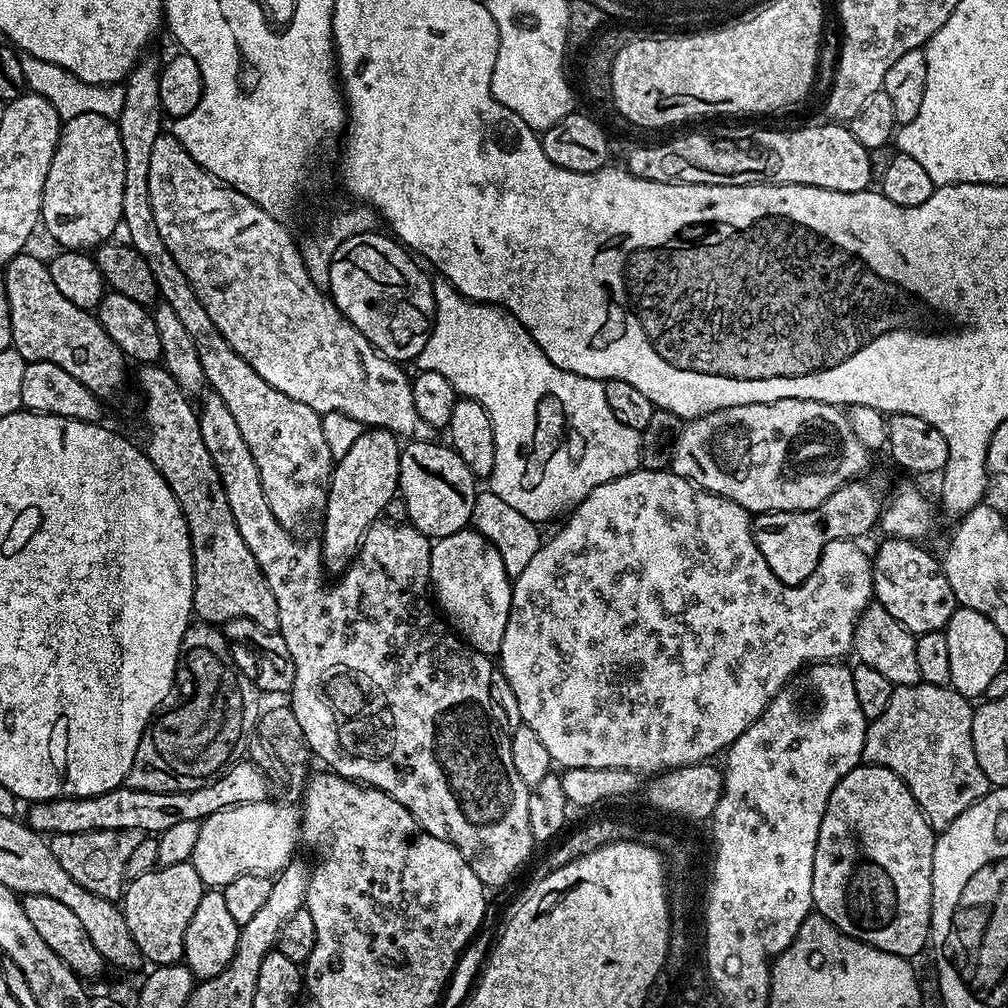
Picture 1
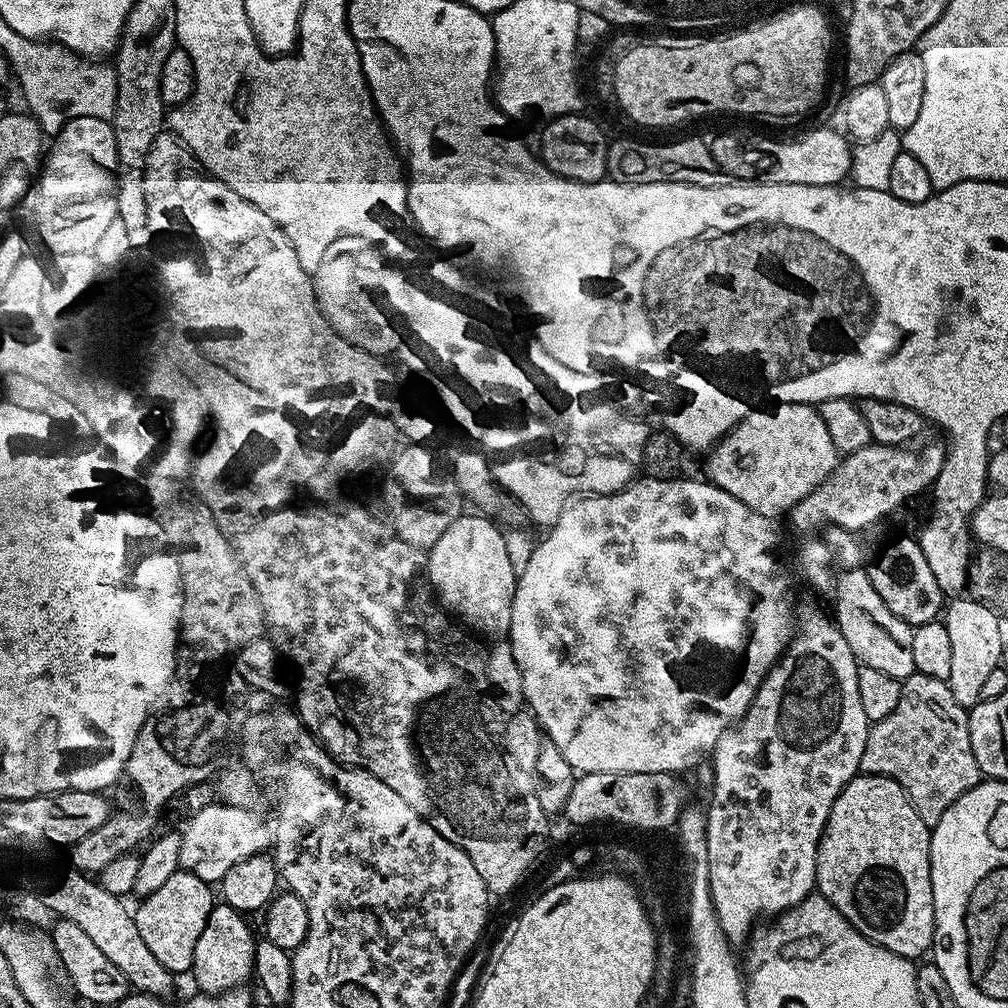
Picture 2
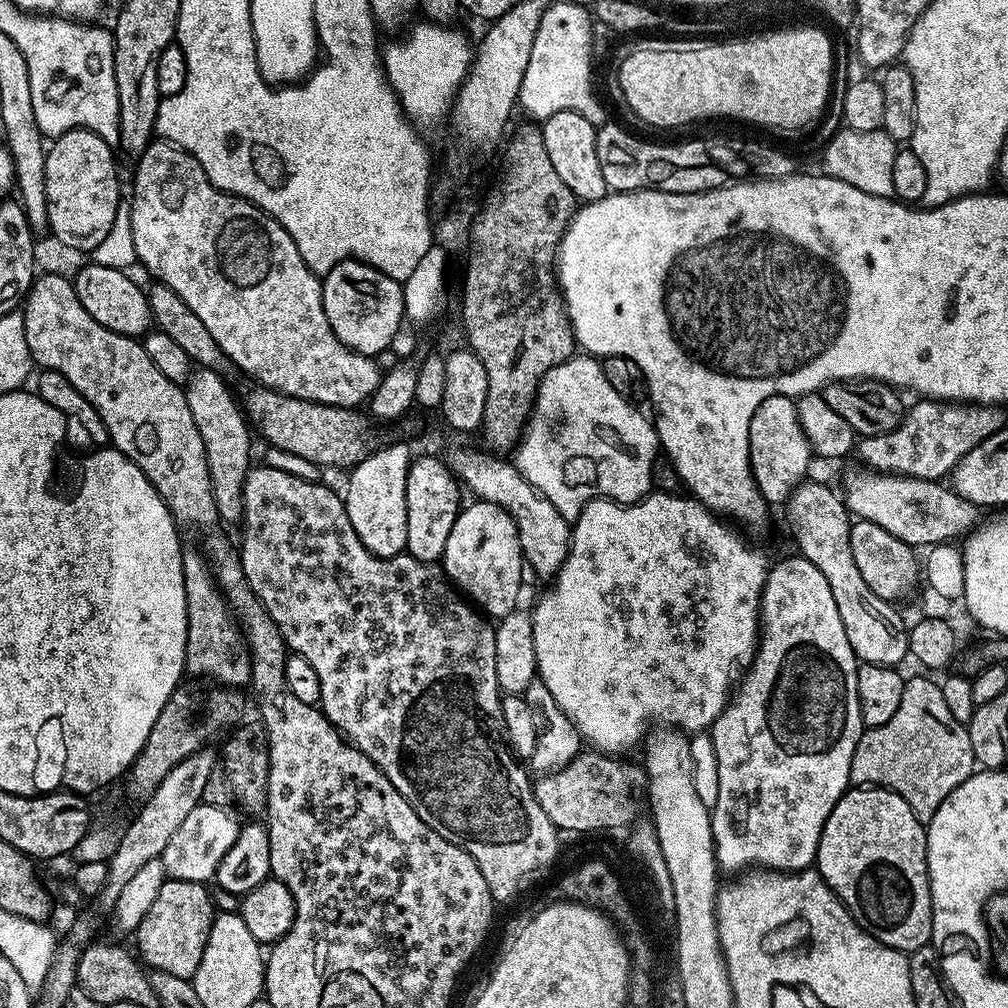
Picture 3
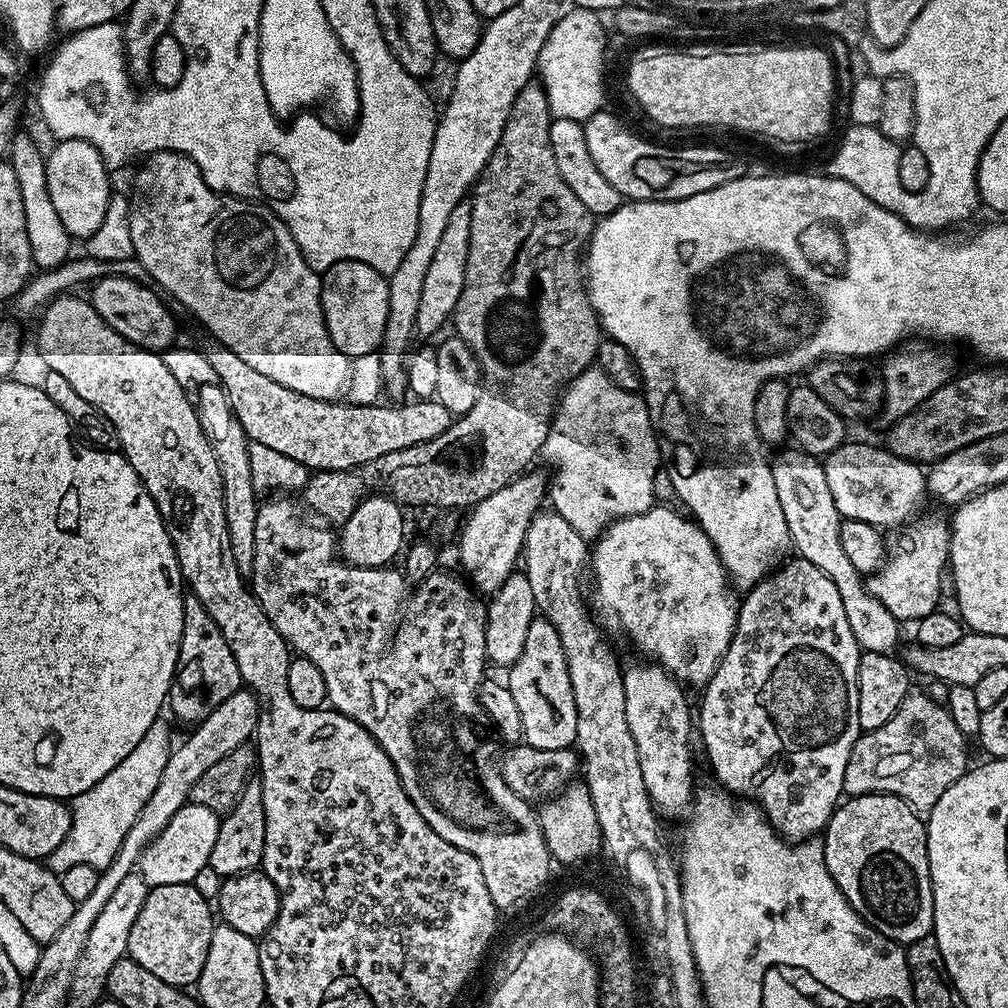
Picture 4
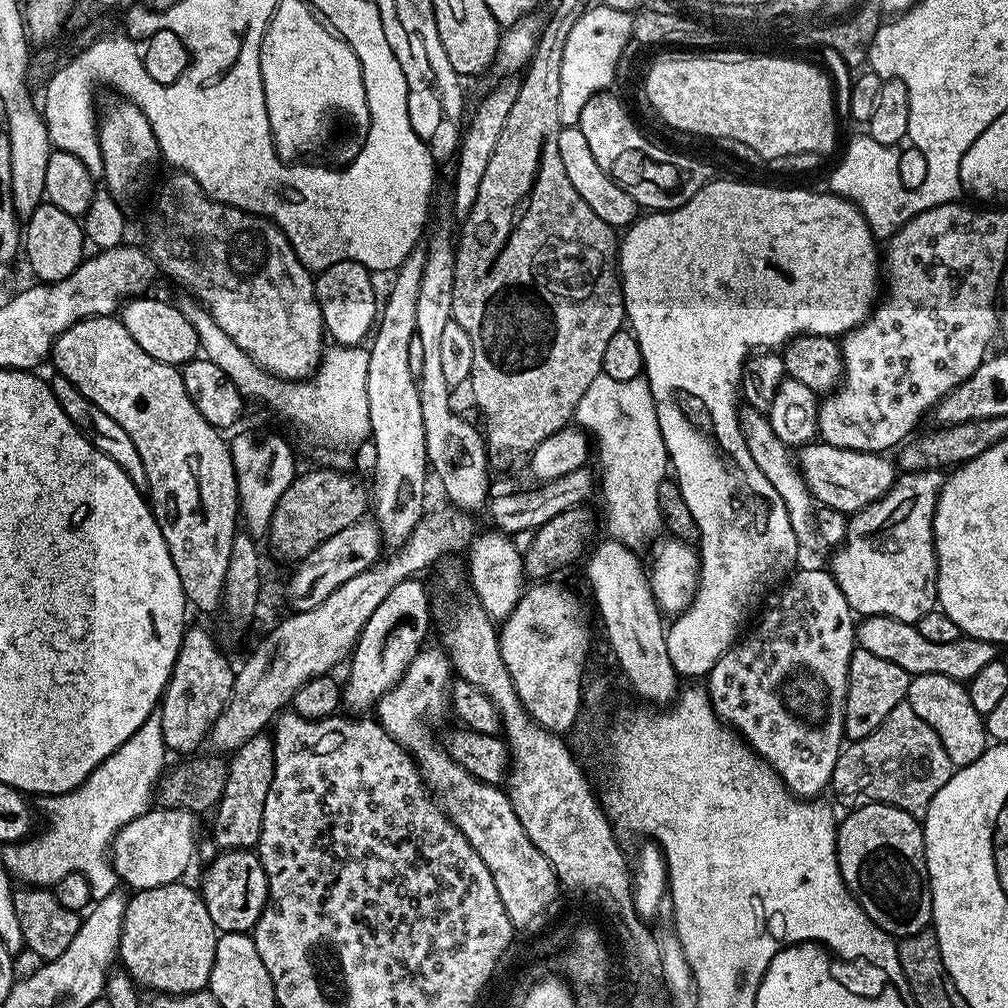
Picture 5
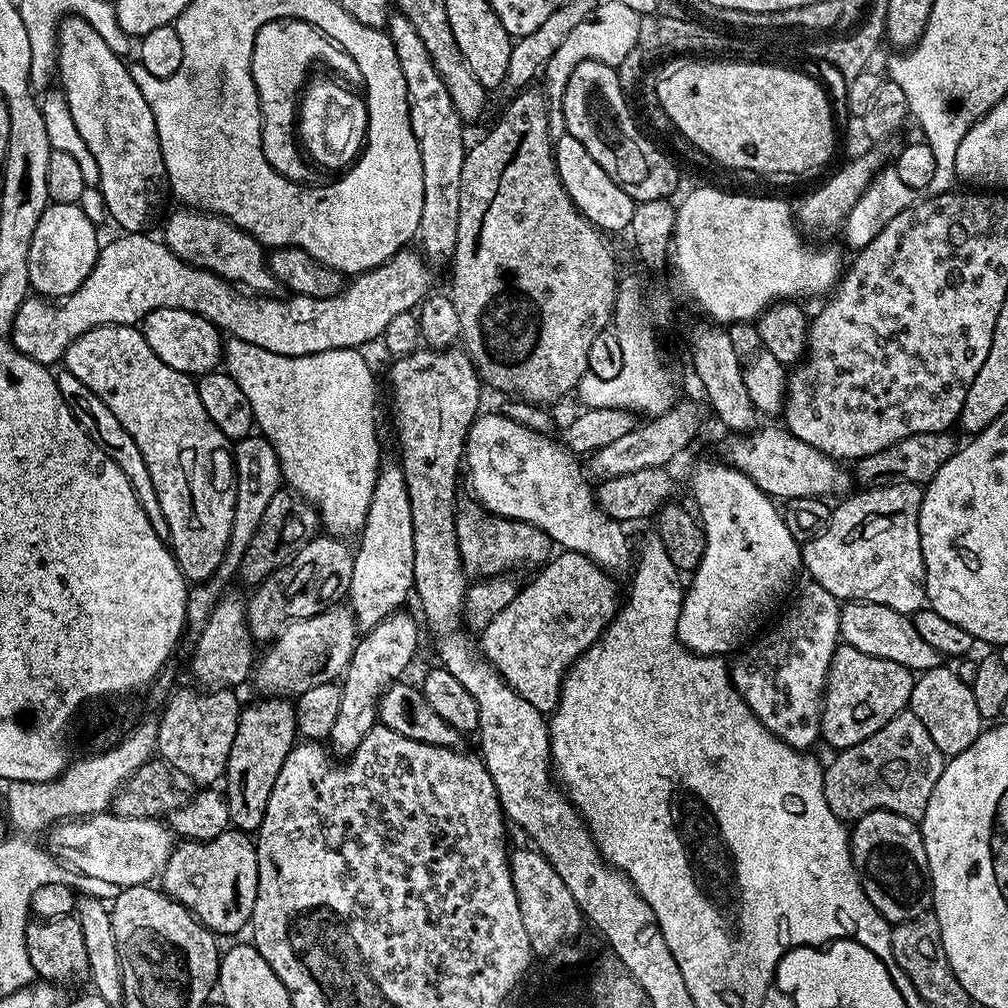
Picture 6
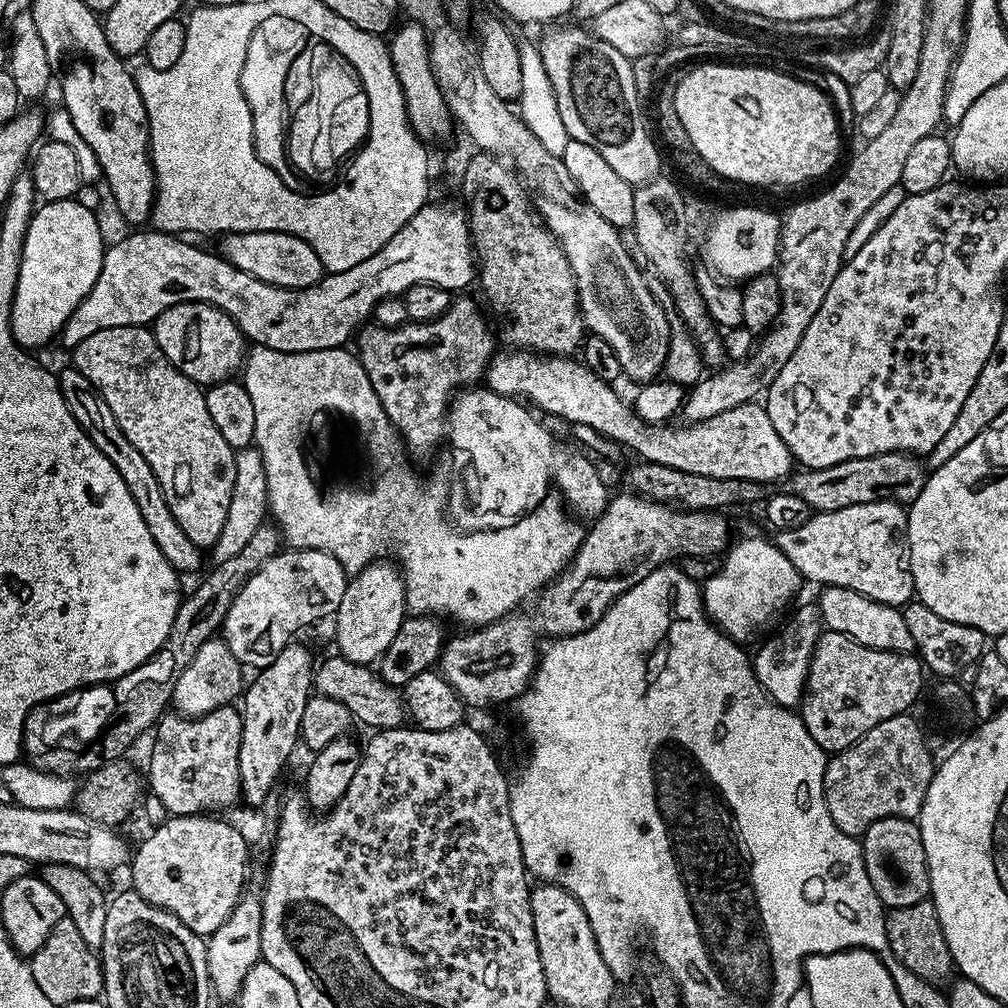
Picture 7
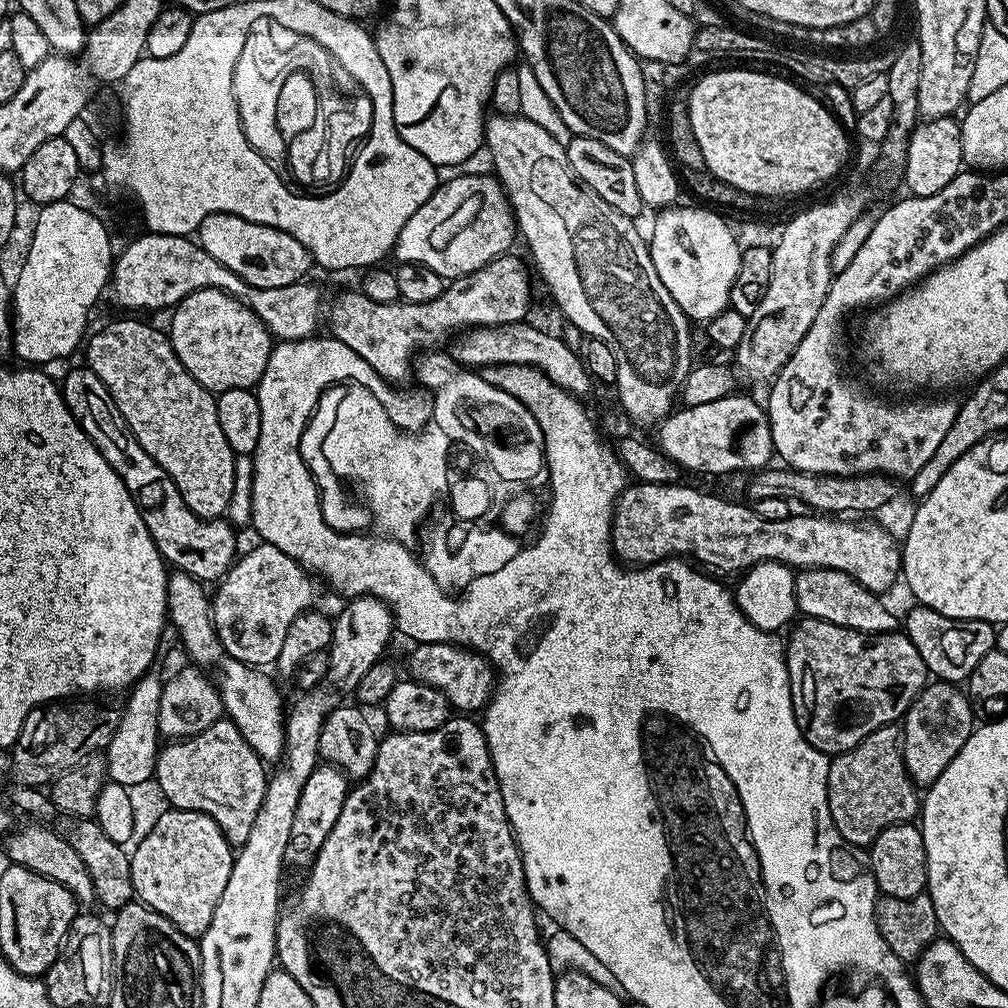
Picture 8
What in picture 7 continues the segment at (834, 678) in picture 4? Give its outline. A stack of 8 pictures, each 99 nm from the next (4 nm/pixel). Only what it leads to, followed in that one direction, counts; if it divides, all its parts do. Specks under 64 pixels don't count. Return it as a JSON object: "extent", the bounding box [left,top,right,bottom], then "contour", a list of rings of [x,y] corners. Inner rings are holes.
{"extent":[751,603,822,709],"contour":[[[815,603],[802,605],[792,617],[790,616],[783,621],[784,629],[777,636],[769,635],[763,641],[765,644],[757,650],[756,656],[754,652],[751,662],[758,682],[772,697],[772,701],[783,708],[795,709],[804,698],[808,683],[808,667],[822,631],[822,621],[820,609]]]}

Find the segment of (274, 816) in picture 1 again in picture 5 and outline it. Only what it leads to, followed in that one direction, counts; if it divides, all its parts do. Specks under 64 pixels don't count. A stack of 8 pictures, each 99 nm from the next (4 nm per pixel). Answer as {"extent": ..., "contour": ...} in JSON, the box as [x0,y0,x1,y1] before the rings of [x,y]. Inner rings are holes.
{"extent":[110,806,197,890],"contour":[[[152,806],[148,812],[122,826],[110,849],[111,864],[116,869],[119,879],[124,884],[128,883],[129,889],[132,890],[177,883],[183,877],[180,875],[191,866],[192,855],[196,852],[196,820],[197,817],[186,810]]]}

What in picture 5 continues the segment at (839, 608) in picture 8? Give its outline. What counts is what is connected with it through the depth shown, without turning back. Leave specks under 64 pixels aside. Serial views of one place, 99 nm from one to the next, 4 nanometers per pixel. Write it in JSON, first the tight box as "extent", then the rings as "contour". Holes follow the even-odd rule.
{"extent":[856,616,997,682],"contour":[[[866,616],[857,623],[856,644],[870,650],[877,658],[886,658],[894,666],[902,666],[909,677],[922,674],[944,674],[961,682],[967,682],[982,670],[991,660],[997,659],[997,645],[988,640],[975,640],[973,636],[961,635],[954,642],[930,642],[923,634],[918,634],[916,625],[898,622],[889,616]]]}

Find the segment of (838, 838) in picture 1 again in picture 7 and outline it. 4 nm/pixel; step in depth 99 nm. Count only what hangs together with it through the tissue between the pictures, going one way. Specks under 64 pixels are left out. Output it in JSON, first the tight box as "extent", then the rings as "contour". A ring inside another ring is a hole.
{"extent":[862,818,932,909],"contour":[[[882,818],[864,831],[862,837],[866,874],[870,874],[870,886],[878,894],[885,909],[914,906],[914,902],[929,899],[932,887],[926,862],[926,850],[922,846],[920,825],[906,818]]]}

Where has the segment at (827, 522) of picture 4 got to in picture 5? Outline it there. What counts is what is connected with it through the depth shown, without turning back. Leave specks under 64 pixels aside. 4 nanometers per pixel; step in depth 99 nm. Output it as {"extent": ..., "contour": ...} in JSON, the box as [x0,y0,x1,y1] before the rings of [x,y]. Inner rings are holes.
{"extent":[739,406,814,542],"contour":[[[747,406],[739,409],[740,429],[742,438],[746,440],[746,450],[750,450],[750,458],[754,458],[754,463],[758,465],[758,470],[770,478],[770,486],[778,490],[778,498],[786,506],[786,514],[790,514],[790,526],[794,526],[796,539],[801,542],[807,542],[814,536],[814,499],[810,489],[804,481],[803,474],[800,472],[797,461],[794,459],[794,452],[789,445],[774,434],[765,413],[754,410]]]}

